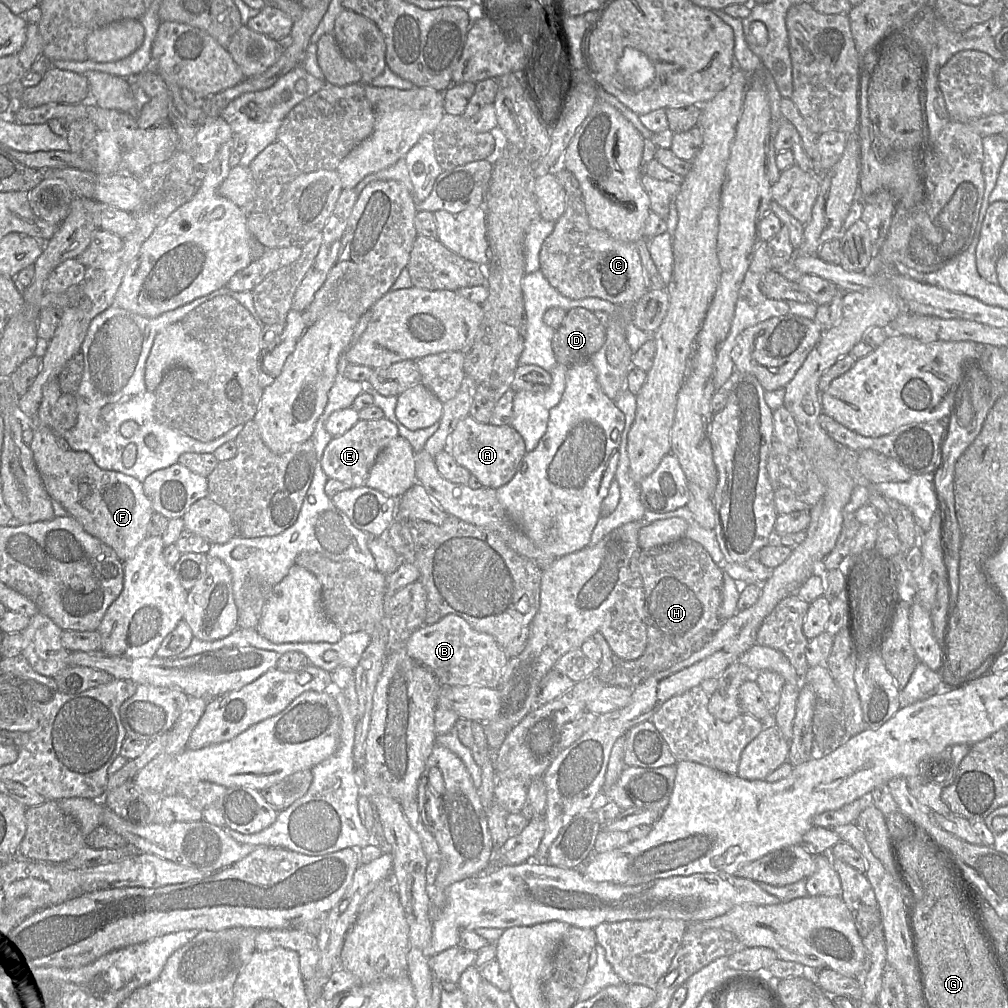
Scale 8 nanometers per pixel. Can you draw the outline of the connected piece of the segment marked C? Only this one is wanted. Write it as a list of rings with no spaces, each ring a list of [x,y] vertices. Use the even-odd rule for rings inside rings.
[[[567,169],[553,170],[566,192],[566,209],[555,222],[552,233],[544,240],[540,250],[540,270],[550,285],[570,299],[600,298],[616,306],[633,306],[648,290],[645,284],[642,263],[633,243],[613,238],[607,232],[593,228],[588,220],[580,184]]]

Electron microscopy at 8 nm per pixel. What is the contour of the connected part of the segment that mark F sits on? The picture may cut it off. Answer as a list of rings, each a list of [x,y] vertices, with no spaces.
[[[37,417],[30,419],[33,439],[29,447],[50,498],[58,501],[87,533],[111,547],[121,561],[131,558],[138,545],[148,536],[148,524],[155,513],[144,493],[142,483],[121,472],[101,469],[95,464],[93,457],[85,451],[62,450],[57,444],[58,436],[49,427],[41,424]]]

